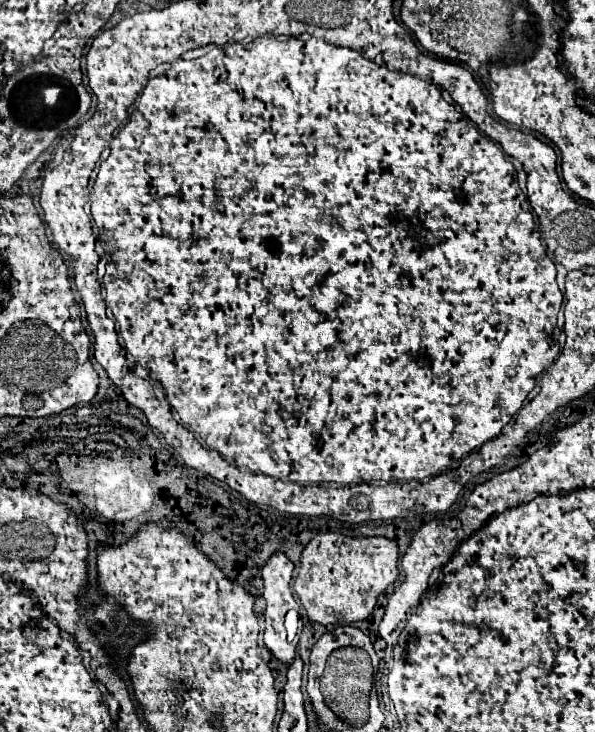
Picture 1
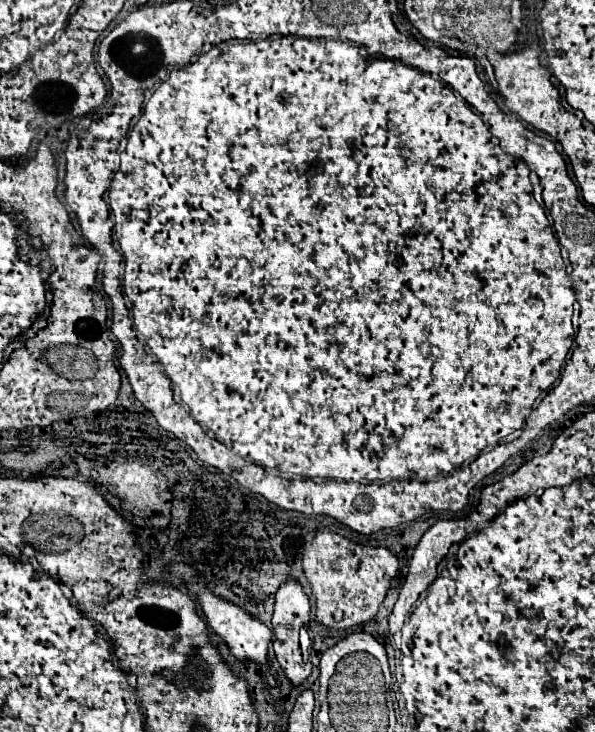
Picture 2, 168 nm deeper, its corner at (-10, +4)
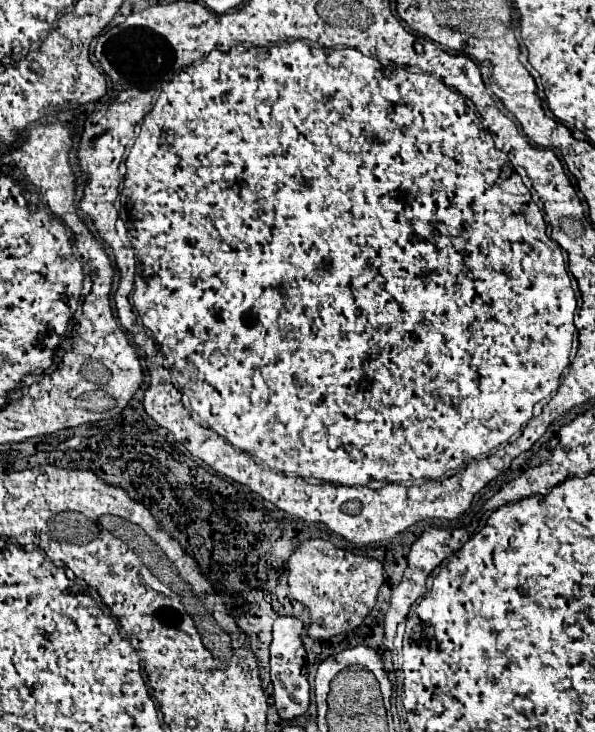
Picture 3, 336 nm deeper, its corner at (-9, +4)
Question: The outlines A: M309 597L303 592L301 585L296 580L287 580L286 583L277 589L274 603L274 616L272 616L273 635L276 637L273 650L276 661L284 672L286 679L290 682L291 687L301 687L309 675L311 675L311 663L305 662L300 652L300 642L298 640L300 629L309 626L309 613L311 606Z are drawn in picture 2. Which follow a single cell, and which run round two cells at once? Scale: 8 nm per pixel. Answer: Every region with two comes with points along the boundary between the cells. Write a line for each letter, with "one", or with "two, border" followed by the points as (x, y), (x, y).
A: one

